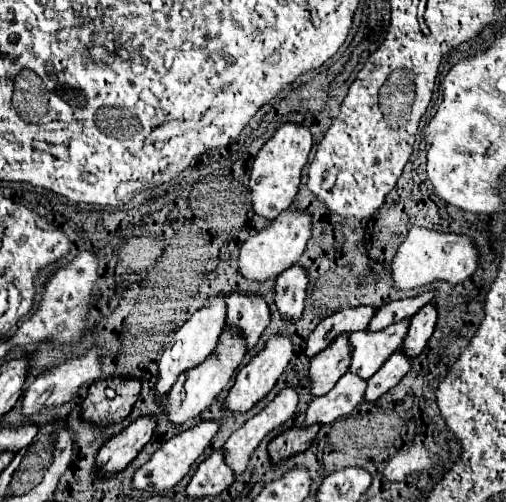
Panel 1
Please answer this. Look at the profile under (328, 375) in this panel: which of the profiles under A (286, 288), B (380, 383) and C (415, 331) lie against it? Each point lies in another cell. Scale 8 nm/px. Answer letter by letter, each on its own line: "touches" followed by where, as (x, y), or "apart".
A: apart
B: apart
C: apart

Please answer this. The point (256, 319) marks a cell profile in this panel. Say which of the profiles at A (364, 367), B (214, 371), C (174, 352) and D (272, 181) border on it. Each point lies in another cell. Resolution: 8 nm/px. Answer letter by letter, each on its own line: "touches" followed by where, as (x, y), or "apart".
A: apart
B: touches (240, 334)
C: touches (226, 312)
D: apart

